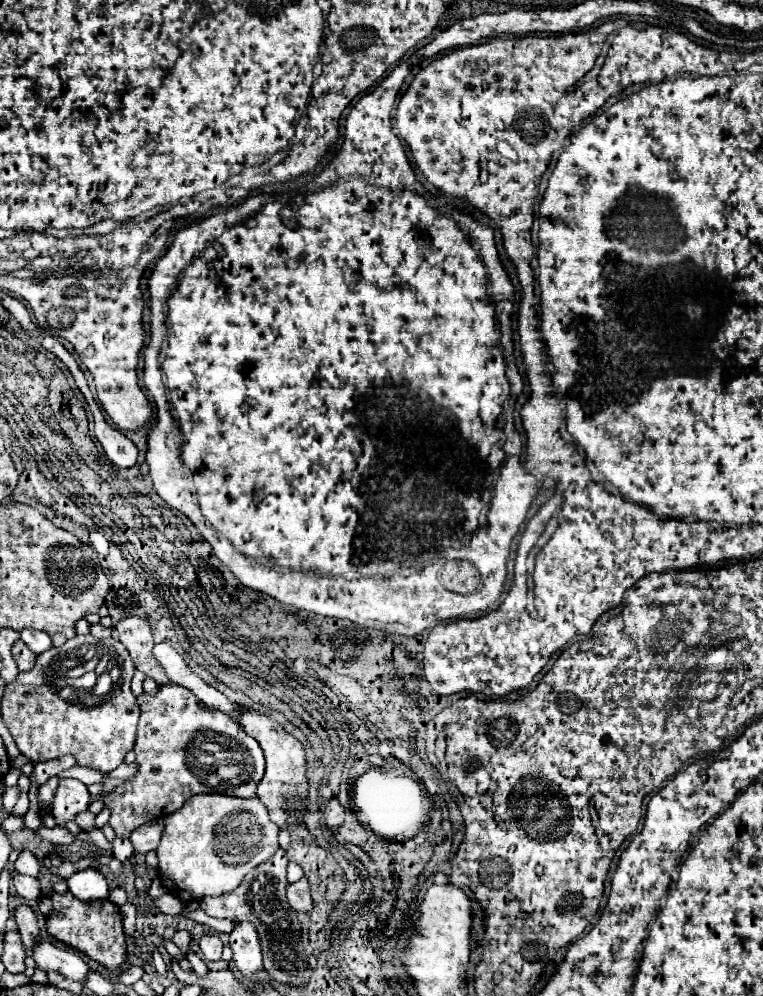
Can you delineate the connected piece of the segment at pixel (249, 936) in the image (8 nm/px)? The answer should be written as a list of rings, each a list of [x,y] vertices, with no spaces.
[[[240,922],[240,932],[232,932],[232,960],[242,976],[252,976],[262,970],[260,938],[252,924]]]

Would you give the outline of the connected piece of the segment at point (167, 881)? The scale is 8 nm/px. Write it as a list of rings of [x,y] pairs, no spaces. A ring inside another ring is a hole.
[[[196,794],[184,802],[184,806],[164,818],[164,832],[158,844],[158,876],[168,892],[178,896],[182,902],[204,898],[204,896],[222,896],[238,888],[242,878],[272,858],[278,850],[278,832],[280,828],[268,818],[268,810],[260,798],[234,798],[224,794]]]

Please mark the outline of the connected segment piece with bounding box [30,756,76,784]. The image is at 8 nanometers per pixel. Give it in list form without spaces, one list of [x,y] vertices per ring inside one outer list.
[[[62,756],[62,758],[50,760],[50,762],[38,762],[34,766],[34,774],[30,776],[30,780],[36,782],[36,784],[44,784],[48,778],[58,776],[62,770],[66,770],[66,768],[70,768],[74,764],[76,764],[74,756]]]

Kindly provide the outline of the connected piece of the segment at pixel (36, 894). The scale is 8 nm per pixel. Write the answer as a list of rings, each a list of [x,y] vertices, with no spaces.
[[[14,870],[12,882],[14,882],[16,892],[22,898],[26,898],[26,900],[38,900],[40,898],[40,882],[38,882],[38,878],[26,876],[26,874],[20,874],[20,872]]]

